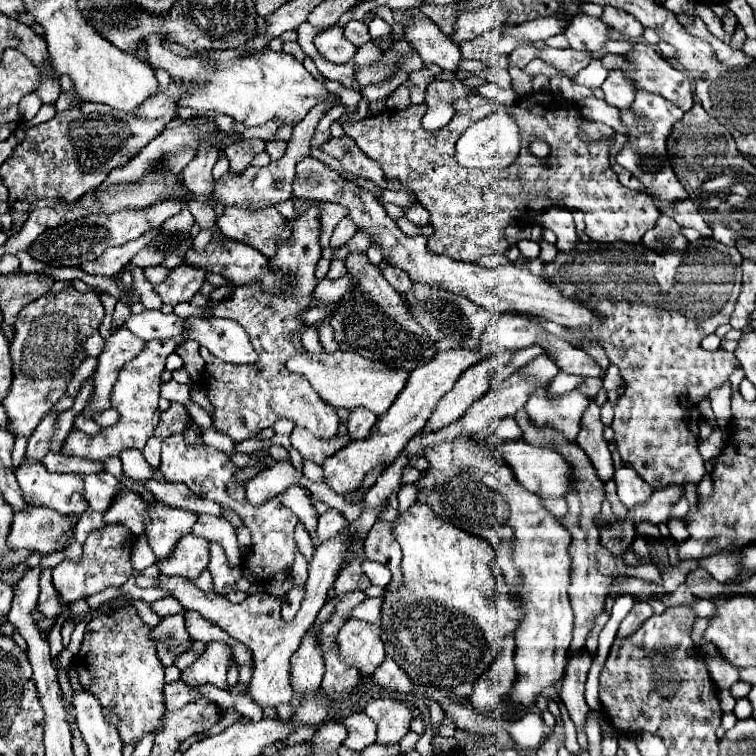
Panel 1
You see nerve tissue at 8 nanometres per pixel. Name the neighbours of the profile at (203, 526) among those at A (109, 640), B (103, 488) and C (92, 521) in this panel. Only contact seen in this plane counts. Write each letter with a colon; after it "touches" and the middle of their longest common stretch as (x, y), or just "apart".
A: apart
B: apart
C: apart

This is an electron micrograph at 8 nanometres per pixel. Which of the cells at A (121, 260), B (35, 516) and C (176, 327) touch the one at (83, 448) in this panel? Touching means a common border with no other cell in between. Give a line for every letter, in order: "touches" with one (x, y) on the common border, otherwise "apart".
A: apart
B: apart
C: touches (163, 339)

